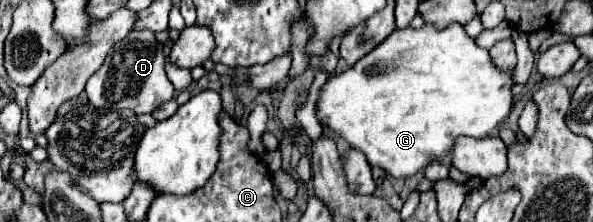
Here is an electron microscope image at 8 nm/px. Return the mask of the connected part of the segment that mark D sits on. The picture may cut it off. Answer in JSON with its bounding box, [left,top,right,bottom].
[86,31,174,113]

